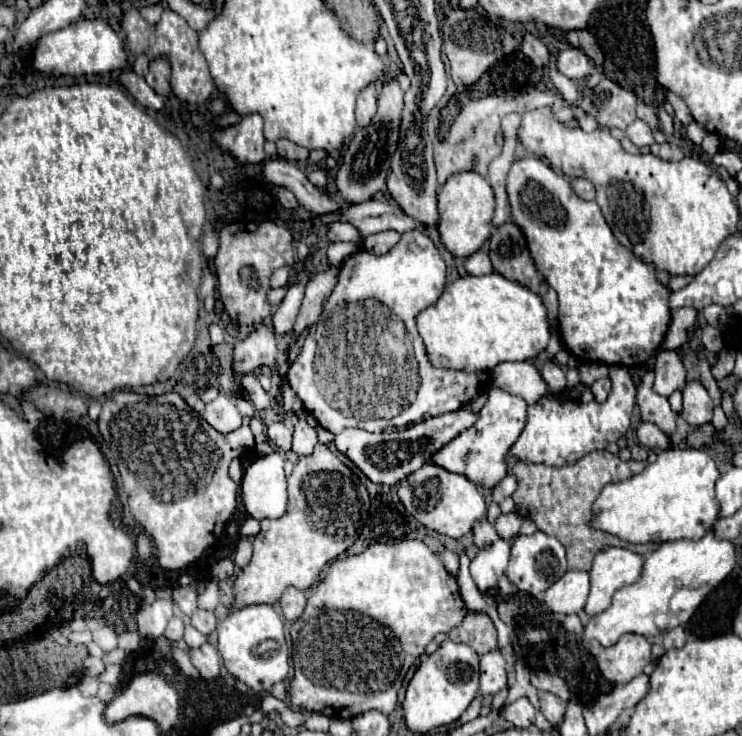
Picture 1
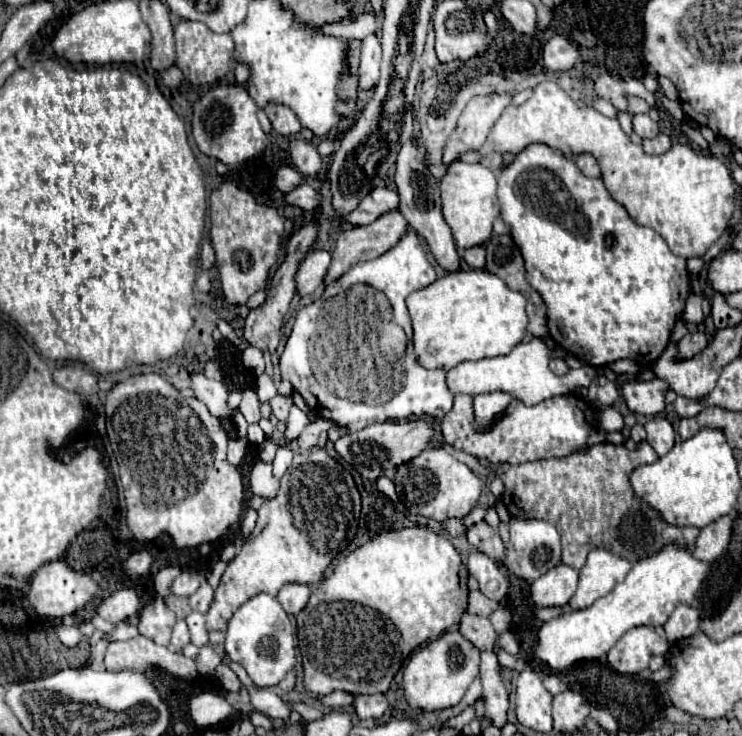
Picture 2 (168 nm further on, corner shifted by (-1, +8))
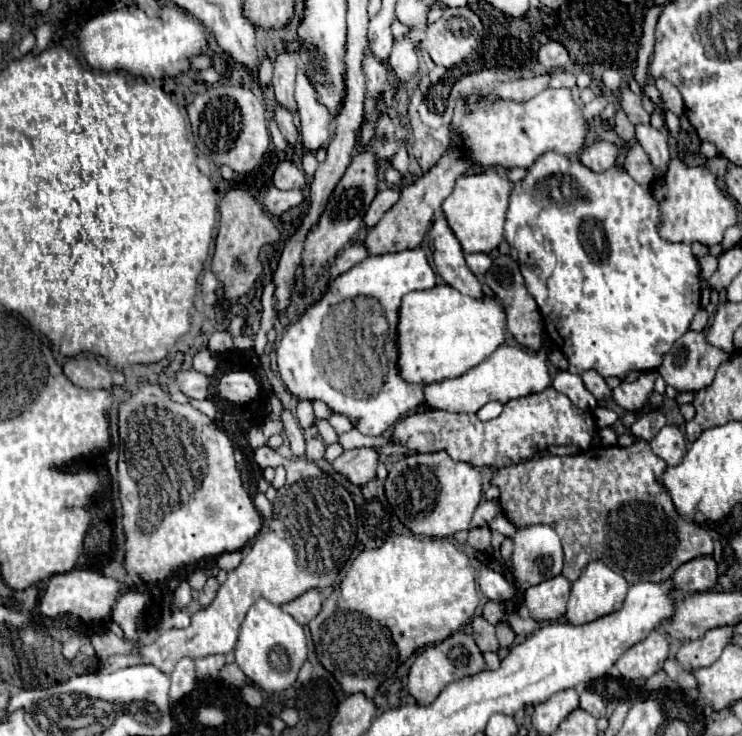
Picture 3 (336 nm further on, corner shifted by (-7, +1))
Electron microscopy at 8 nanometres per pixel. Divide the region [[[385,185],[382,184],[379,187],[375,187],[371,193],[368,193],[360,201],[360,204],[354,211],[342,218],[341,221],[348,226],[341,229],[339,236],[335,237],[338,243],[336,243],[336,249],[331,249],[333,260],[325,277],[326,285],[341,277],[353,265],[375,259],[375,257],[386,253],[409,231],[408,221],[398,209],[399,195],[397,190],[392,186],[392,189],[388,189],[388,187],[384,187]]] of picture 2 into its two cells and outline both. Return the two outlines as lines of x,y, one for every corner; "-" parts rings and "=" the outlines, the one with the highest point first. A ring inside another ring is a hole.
382,184
375,187
371,193
368,193
354,211
345,215
342,222
348,226
364,226
370,225
376,221
382,214
387,211
393,211
399,206
399,195
397,190
391,186
392,189
384,187
=
398,208
382,214
370,225
346,226
344,229
341,229
339,236
335,237
335,240
338,240
336,249
331,249
333,260
331,261
330,268
328,268
325,284
330,284
331,281
341,277
353,265
375,259
375,257
386,253
386,251
392,249
404,237
409,229
408,221
406,221
406,218
404,218

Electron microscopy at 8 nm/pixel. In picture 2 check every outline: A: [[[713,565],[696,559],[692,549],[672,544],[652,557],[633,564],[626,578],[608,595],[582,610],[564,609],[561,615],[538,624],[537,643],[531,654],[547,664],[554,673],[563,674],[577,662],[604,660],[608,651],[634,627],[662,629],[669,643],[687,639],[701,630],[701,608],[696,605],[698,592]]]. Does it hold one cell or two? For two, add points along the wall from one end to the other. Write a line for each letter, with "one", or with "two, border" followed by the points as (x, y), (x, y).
A: two, border (695, 604), (680, 605), (663, 623), (661, 628)

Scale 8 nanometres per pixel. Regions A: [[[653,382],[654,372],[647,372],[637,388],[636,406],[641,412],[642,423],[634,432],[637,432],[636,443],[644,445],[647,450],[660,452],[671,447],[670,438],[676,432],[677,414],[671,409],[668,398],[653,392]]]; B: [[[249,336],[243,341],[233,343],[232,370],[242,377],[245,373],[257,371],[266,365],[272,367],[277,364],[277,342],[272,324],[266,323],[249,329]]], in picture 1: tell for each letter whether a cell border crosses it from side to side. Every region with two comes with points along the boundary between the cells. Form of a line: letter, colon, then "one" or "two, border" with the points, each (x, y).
A: two, border (642, 421), (652, 422), (669, 438)
B: one

